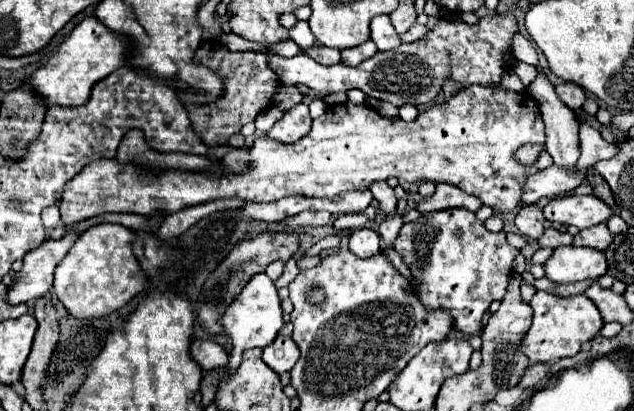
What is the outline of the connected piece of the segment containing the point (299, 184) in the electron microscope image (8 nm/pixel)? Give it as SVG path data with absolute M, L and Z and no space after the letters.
M469 86L441 106L419 112L413 124L387 120L373 108L345 102L313 120L309 136L293 146L259 136L249 148L251 168L245 174L191 174L165 170L153 174L117 160L97 160L85 166L63 192L59 212L63 224L75 224L105 212L151 216L157 210L173 214L215 198L273 202L291 194L335 198L341 192L365 190L369 182L395 176L401 182L445 182L475 194L497 212L515 210L527 176L553 164L547 150L533 166L521 166L513 156L523 144L545 144L545 126L537 102L527 92L503 92L497 86Z

